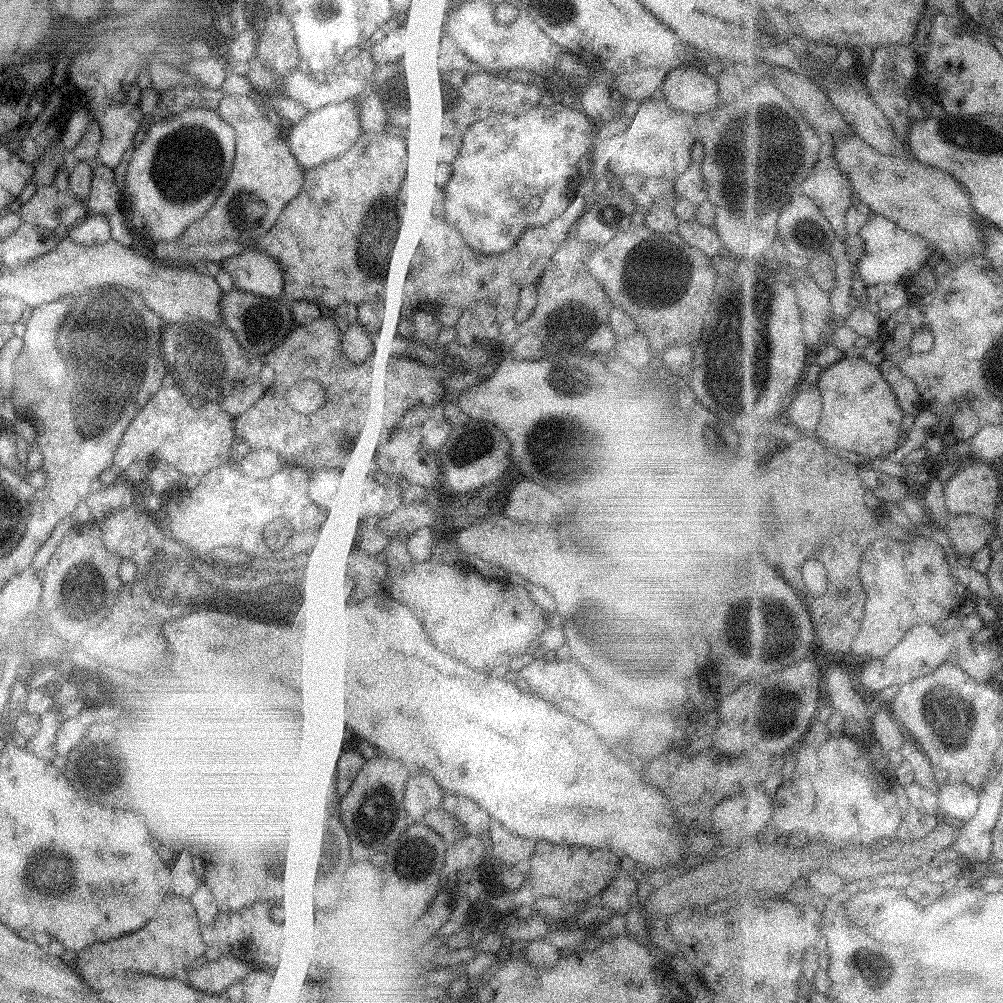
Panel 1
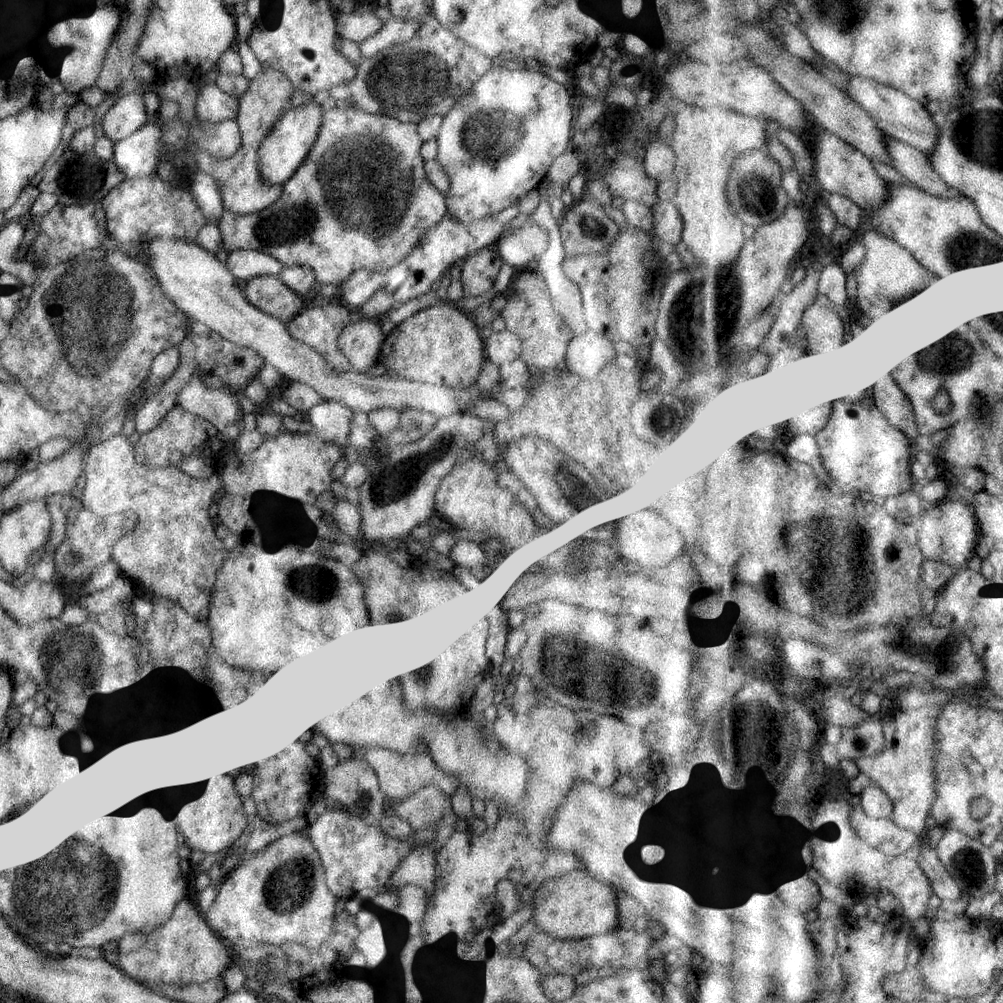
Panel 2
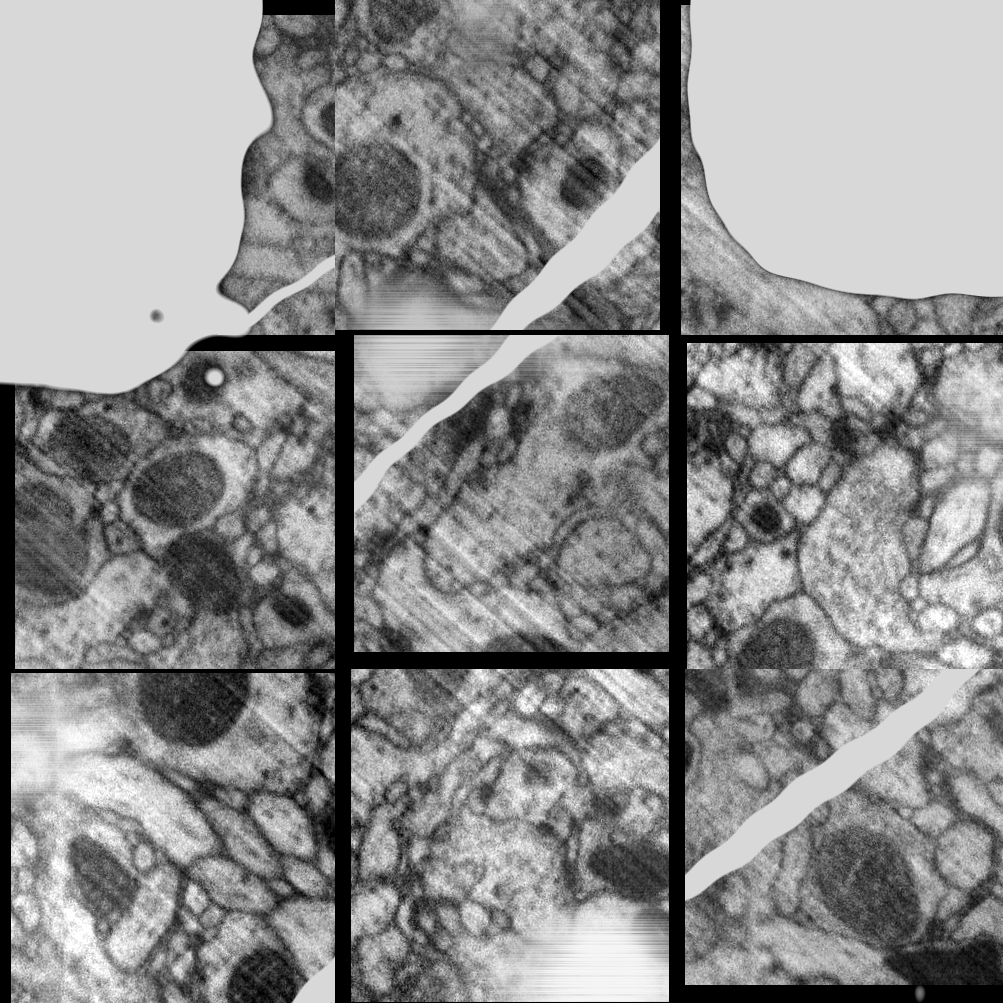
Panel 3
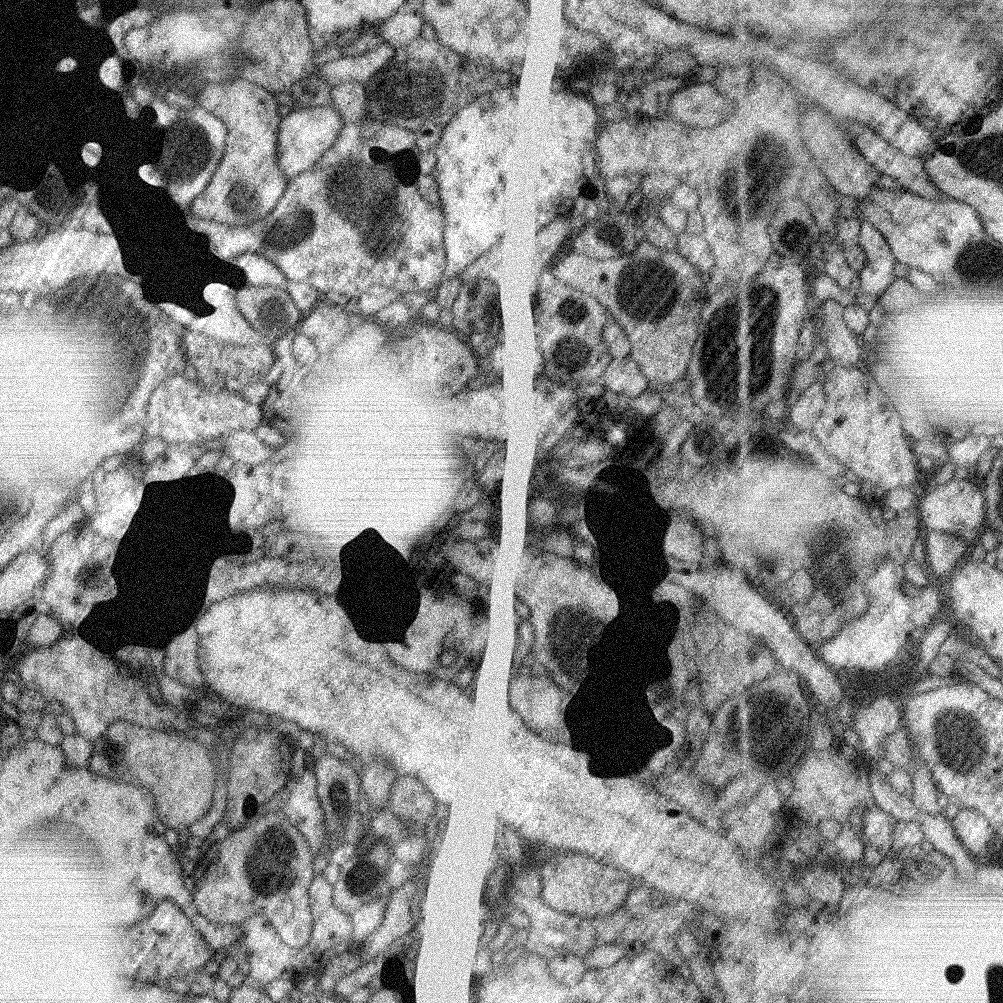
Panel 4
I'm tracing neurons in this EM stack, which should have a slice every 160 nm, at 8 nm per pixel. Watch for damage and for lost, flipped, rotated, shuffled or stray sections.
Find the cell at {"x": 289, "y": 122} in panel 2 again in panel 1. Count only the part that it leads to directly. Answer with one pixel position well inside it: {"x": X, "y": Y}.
{"x": 328, "y": 132}

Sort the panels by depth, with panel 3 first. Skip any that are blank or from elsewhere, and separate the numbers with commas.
3, 2, 4, 1

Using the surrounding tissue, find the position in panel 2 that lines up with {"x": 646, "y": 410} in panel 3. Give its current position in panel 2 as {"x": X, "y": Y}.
{"x": 616, "y": 749}

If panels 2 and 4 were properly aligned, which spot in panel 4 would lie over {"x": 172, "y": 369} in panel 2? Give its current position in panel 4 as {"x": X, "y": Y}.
{"x": 181, "y": 393}

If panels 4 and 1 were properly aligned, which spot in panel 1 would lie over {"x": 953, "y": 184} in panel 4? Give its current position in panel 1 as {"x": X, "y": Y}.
{"x": 963, "y": 173}

